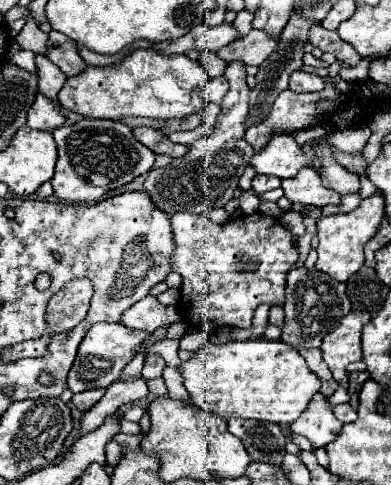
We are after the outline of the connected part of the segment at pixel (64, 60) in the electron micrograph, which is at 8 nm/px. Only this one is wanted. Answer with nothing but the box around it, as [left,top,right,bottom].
[47,30,87,78]

